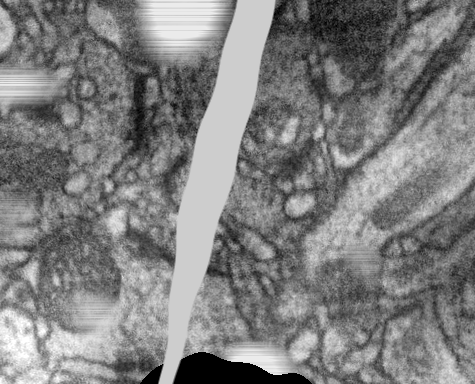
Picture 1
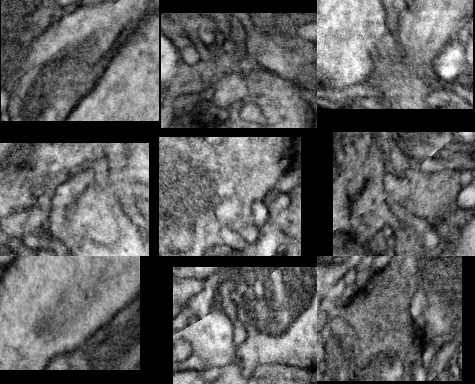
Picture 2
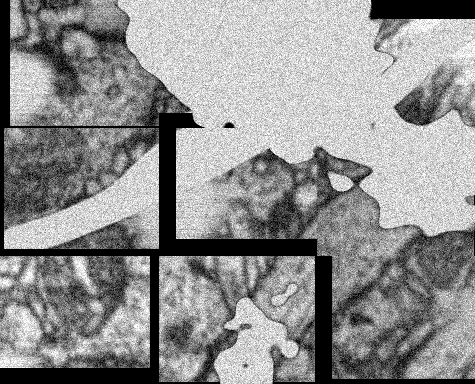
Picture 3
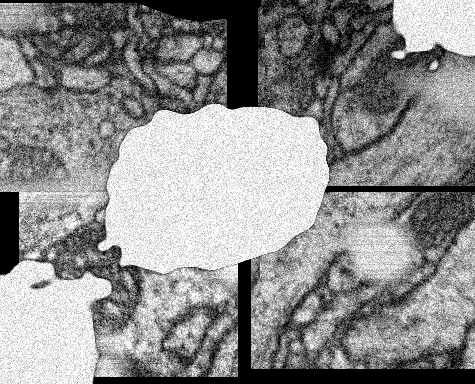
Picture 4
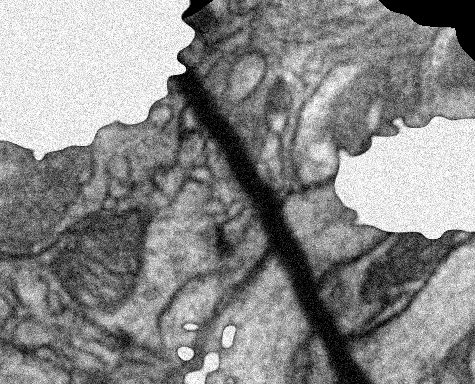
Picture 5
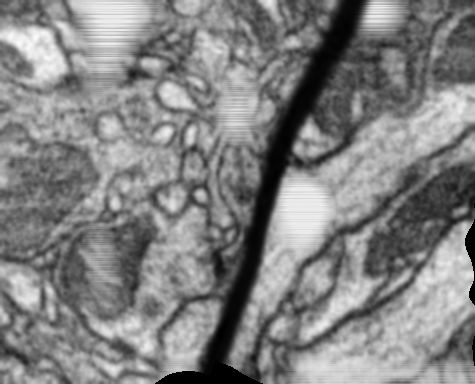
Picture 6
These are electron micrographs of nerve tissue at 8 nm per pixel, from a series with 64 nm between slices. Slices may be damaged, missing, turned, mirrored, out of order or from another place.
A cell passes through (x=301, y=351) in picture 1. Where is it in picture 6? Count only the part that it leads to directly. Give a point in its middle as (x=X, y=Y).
(x=283, y=329)

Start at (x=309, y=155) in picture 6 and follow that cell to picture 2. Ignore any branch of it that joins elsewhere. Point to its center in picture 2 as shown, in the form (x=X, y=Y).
(x=42, y=100)

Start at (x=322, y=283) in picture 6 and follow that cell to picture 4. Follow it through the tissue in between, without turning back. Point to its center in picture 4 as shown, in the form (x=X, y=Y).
(x=347, y=273)

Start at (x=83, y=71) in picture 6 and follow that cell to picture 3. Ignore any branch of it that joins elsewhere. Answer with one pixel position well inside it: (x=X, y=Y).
(x=37, y=35)

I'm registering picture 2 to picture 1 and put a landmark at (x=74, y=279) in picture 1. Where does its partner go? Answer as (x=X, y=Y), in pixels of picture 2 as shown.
(x=275, y=287)

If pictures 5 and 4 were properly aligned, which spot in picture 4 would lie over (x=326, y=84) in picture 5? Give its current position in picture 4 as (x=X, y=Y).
(x=369, y=45)

